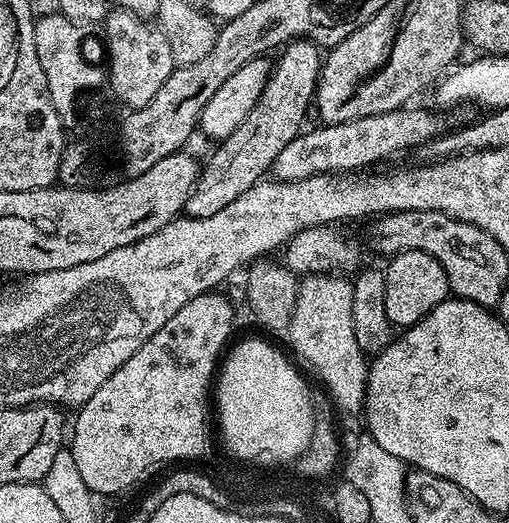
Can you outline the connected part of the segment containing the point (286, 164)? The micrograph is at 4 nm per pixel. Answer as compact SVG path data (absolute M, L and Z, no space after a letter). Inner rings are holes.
M403 107L384 115L366 115L364 119L354 119L348 123L319 124L318 129L307 128L296 139L292 139L292 143L288 143L280 155L276 155L273 176L279 181L299 181L325 173L345 175L366 171L377 166L374 165L377 161L386 161L405 149L417 150L418 146L447 132L448 124L444 118L437 117L442 115L433 108L414 108Z

